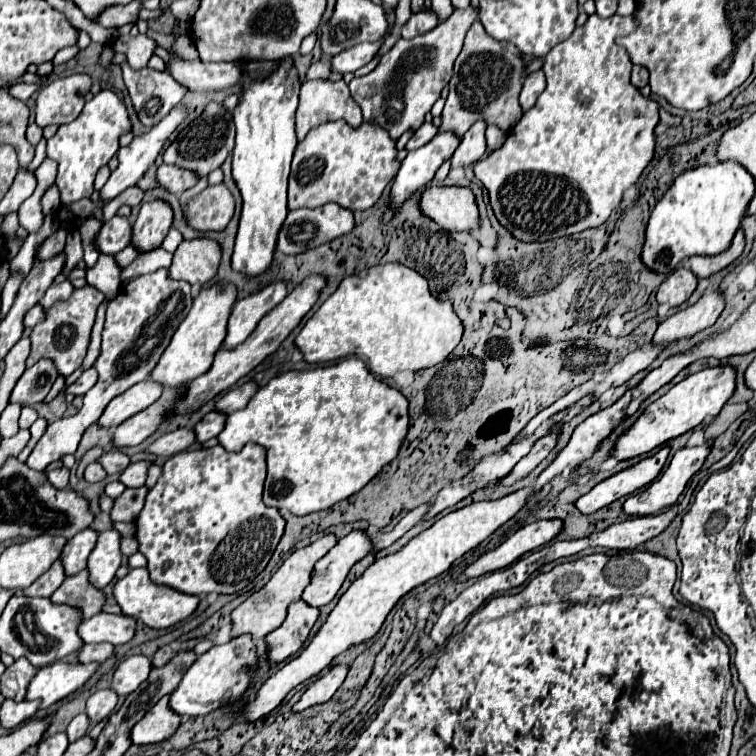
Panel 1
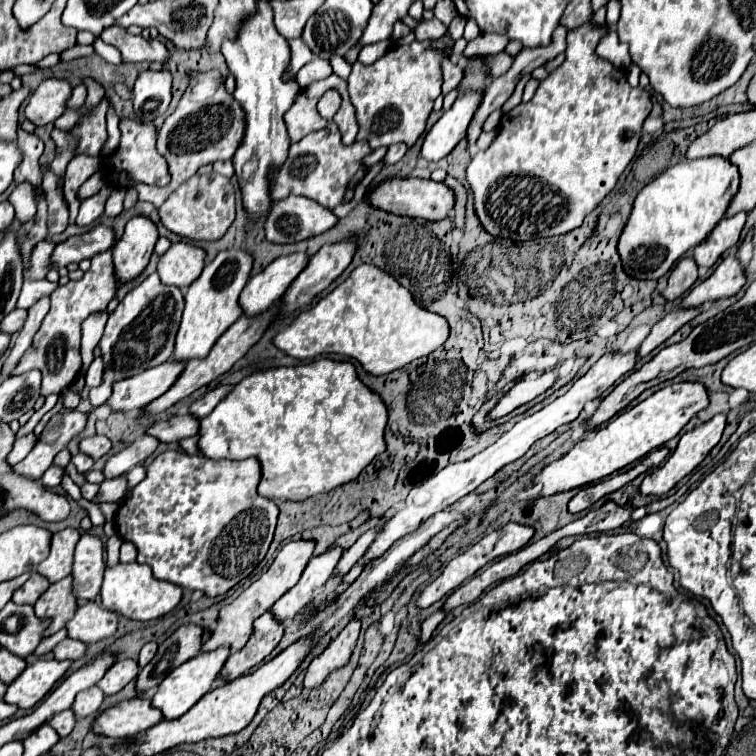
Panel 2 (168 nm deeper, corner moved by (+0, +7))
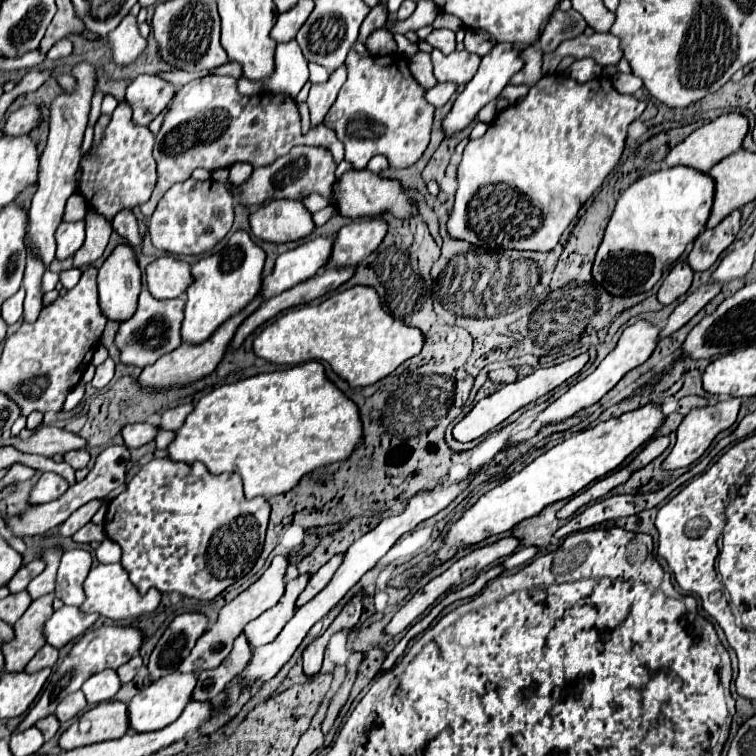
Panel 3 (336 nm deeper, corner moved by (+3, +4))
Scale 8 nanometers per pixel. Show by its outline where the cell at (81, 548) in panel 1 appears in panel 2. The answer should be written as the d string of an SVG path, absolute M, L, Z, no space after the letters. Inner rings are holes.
M65 528L65 530L53 534L49 556L43 562L39 562L37 572L43 578L47 578L51 584L69 576L71 566L73 566L73 550L75 550L77 540L79 540L79 532L73 528Z

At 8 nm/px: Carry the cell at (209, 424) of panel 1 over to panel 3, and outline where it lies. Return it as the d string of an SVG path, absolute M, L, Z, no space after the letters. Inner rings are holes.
M136 423L136 425L126 425L122 429L122 437L124 437L124 443L128 447L142 447L150 441L154 441L154 437L160 433L160 429L152 423Z

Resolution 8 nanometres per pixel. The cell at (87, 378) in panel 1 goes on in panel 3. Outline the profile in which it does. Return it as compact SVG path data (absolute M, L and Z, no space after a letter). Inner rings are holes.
M108 357L102 365L96 367L96 373L94 373L92 385L94 385L96 389L104 389L104 387L110 383L112 375L114 375L114 361Z

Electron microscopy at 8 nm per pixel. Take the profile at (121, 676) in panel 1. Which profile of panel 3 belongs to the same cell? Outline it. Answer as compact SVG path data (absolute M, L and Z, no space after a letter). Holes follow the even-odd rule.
M104 669L86 681L82 685L82 691L90 705L98 705L98 703L110 701L118 693L120 687L122 687L122 683L120 683L116 669Z

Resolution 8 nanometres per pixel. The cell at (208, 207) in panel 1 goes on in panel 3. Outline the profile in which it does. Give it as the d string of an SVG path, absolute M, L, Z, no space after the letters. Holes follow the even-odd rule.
M188 181L176 183L160 199L154 215L148 221L154 247L174 255L200 255L220 243L234 223L234 201L230 191L218 181Z

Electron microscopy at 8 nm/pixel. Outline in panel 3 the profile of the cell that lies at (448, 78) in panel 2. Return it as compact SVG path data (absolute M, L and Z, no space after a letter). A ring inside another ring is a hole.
M423 51L416 53L409 59L409 67L413 77L425 89L430 89L437 84L429 53Z

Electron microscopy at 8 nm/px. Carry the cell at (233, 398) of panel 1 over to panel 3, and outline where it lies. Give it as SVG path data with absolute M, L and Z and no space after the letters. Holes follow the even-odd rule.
M188 403L188 405L178 405L178 407L174 407L174 409L164 411L162 421L160 421L160 429L172 429L172 431L178 431L180 425L184 425L188 413L192 413L192 407L194 407L194 405Z

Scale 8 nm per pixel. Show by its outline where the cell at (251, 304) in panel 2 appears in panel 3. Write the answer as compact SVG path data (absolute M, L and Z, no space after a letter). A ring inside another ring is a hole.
M316 237L312 241L306 241L298 245L292 251L282 253L276 259L274 271L262 279L262 287L258 295L262 299L270 299L274 295L280 295L282 291L302 283L304 279L314 277L330 257L332 249L332 237Z

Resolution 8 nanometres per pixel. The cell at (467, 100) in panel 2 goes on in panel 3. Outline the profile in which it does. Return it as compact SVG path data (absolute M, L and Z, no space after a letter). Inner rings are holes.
M496 43L494 49L488 51L488 53L482 57L482 63L480 63L480 69L478 69L476 77L472 77L472 81L466 85L466 89L456 97L456 101L454 101L454 105L452 105L452 109L450 109L450 113L444 117L444 121L442 121L442 131L444 131L444 135L446 135L446 137L452 137L452 135L460 133L462 129L466 129L466 127L474 121L474 117L478 115L478 111L480 111L486 103L494 101L494 99L502 93L502 89L504 89L506 83L510 81L512 73L516 73L520 67L522 67L522 61L518 59L518 51L514 51L510 43Z

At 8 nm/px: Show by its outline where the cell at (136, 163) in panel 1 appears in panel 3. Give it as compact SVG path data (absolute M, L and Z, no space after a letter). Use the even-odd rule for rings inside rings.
M74 221L74 223L62 223L60 229L56 231L56 257L64 259L68 255L74 255L82 243L84 243L84 221Z

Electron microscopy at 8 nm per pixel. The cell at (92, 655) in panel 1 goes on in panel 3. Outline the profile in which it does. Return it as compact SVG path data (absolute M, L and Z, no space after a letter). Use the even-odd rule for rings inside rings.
M46 643L46 645L26 663L24 671L36 673L36 671L40 671L40 669L44 669L44 667L54 667L56 661L58 661L58 655L60 655L60 651L58 651L56 647L52 647L52 645Z

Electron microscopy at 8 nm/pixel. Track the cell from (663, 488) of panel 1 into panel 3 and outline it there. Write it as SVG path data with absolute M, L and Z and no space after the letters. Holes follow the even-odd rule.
M722 399L722 401L718 401L714 407L692 409L692 411L684 417L684 421L680 423L680 427L678 427L678 431L676 431L676 445L672 447L670 455L668 455L666 461L662 463L662 469L674 471L674 469L680 469L680 467L690 467L696 459L700 459L700 455L710 447L710 443L714 441L714 437L716 437L720 431L728 429L728 427L736 421L740 403L742 403L742 399Z

